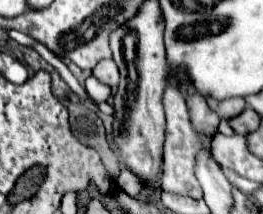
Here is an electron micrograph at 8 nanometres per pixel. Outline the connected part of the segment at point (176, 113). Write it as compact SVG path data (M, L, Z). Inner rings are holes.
M171 84L165 88L163 106L165 106L165 118L167 118L165 144L163 144L163 158L165 158L165 164L163 164L163 190L175 192L175 194L185 194L185 196L191 196L191 198L201 198L201 188L199 188L199 182L195 180L193 168L195 168L195 154L203 146L203 142L199 142L201 138L191 128L189 110L187 110L187 104L185 104L183 96Z

